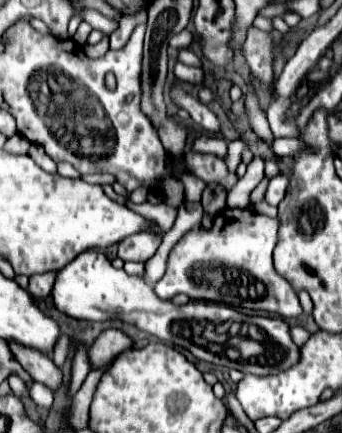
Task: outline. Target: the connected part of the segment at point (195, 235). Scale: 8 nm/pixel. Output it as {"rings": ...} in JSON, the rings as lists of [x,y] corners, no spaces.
{"rings":[[[223,209],[215,217],[211,231],[191,229],[173,247],[167,259],[165,275],[155,283],[161,299],[185,293],[191,299],[221,301],[233,307],[275,313],[283,319],[295,319],[303,313],[293,285],[273,267],[273,249],[277,245],[279,219],[249,211]]]}

